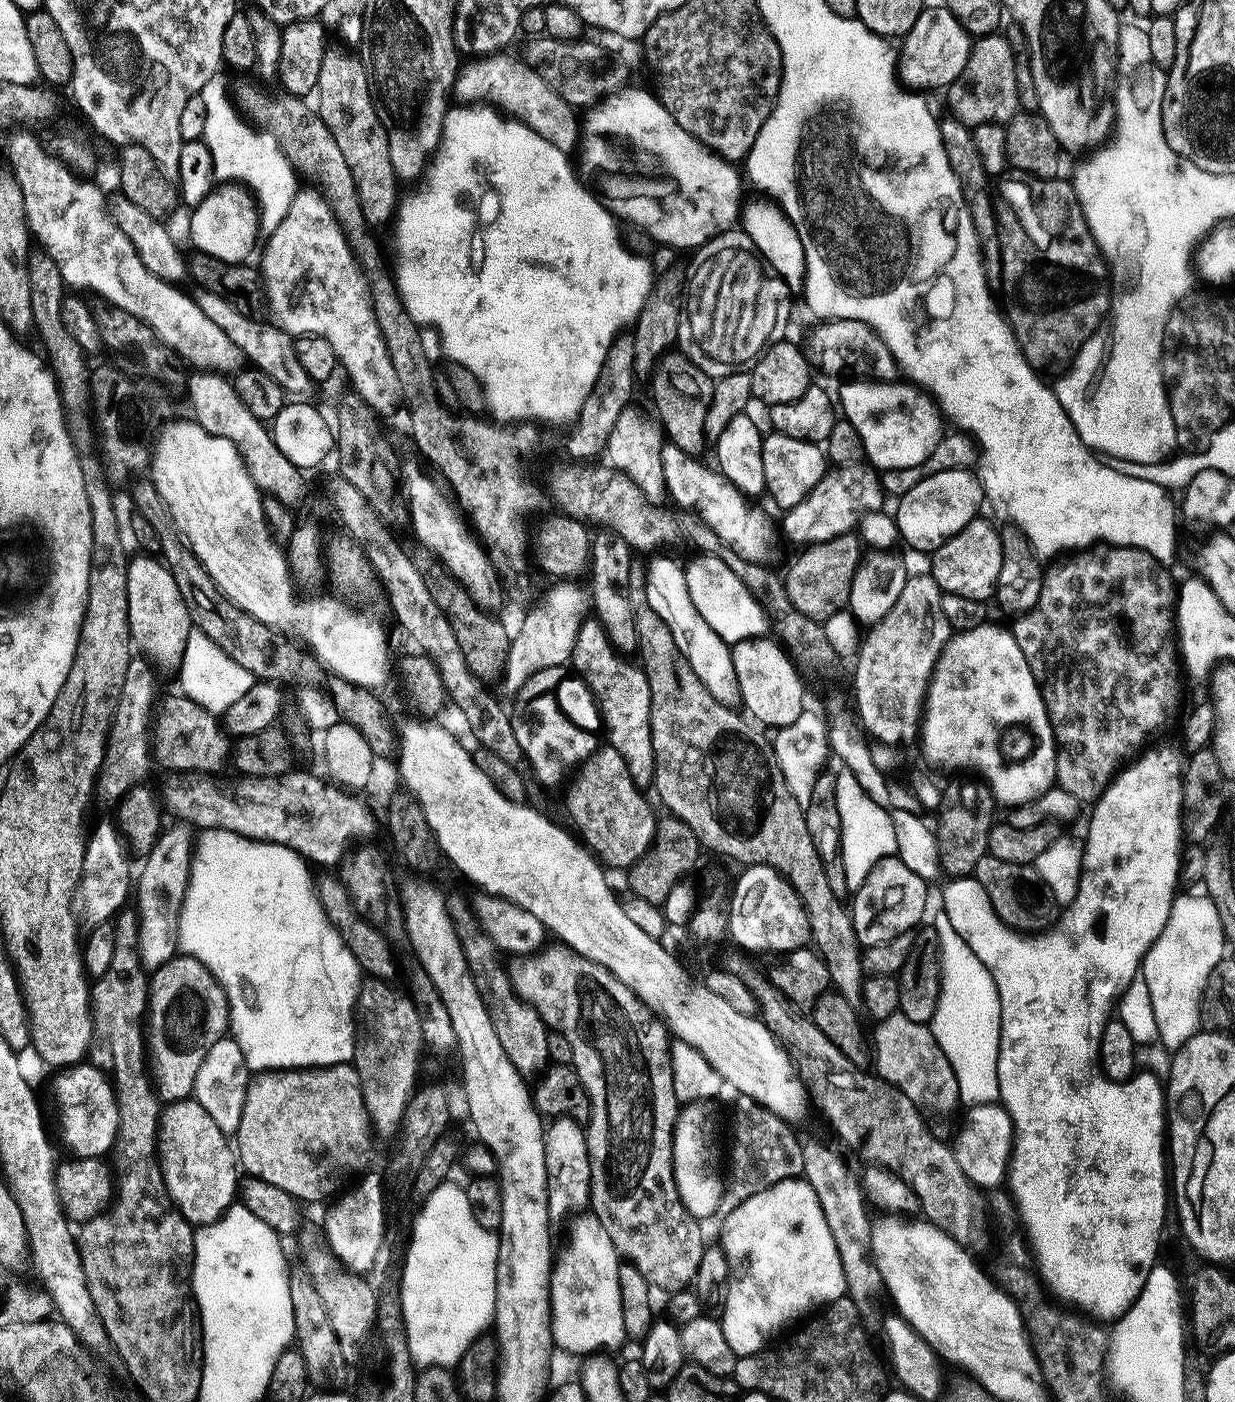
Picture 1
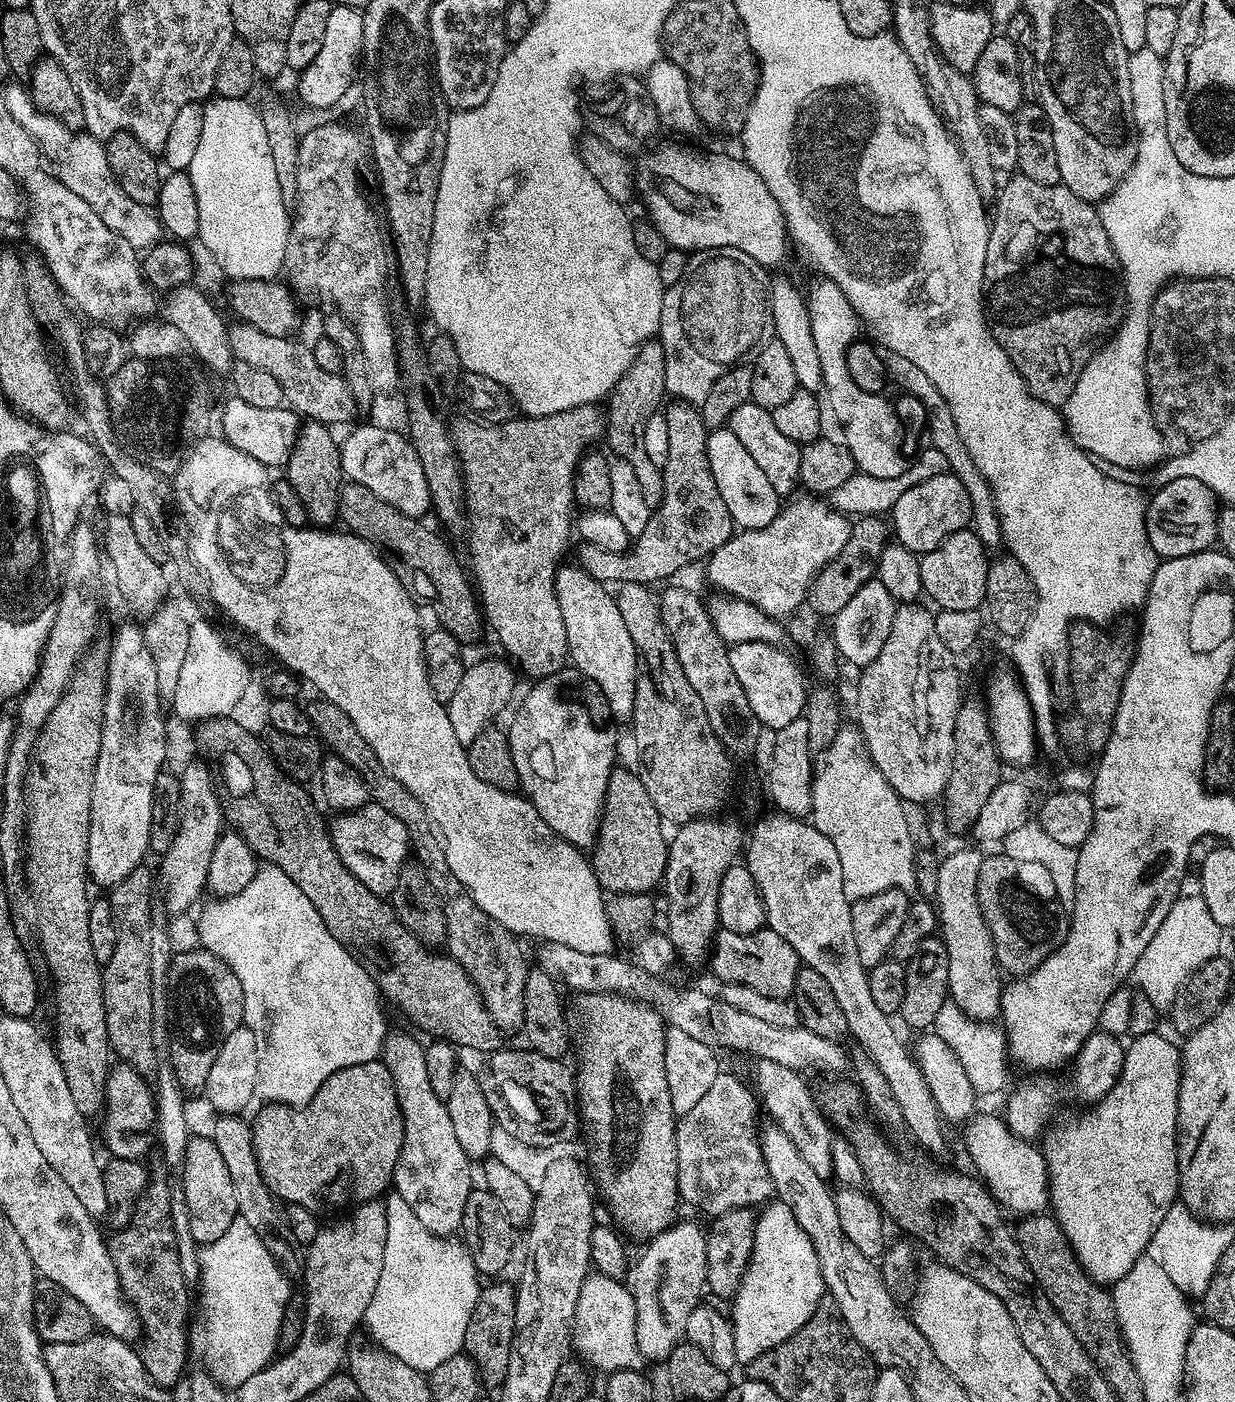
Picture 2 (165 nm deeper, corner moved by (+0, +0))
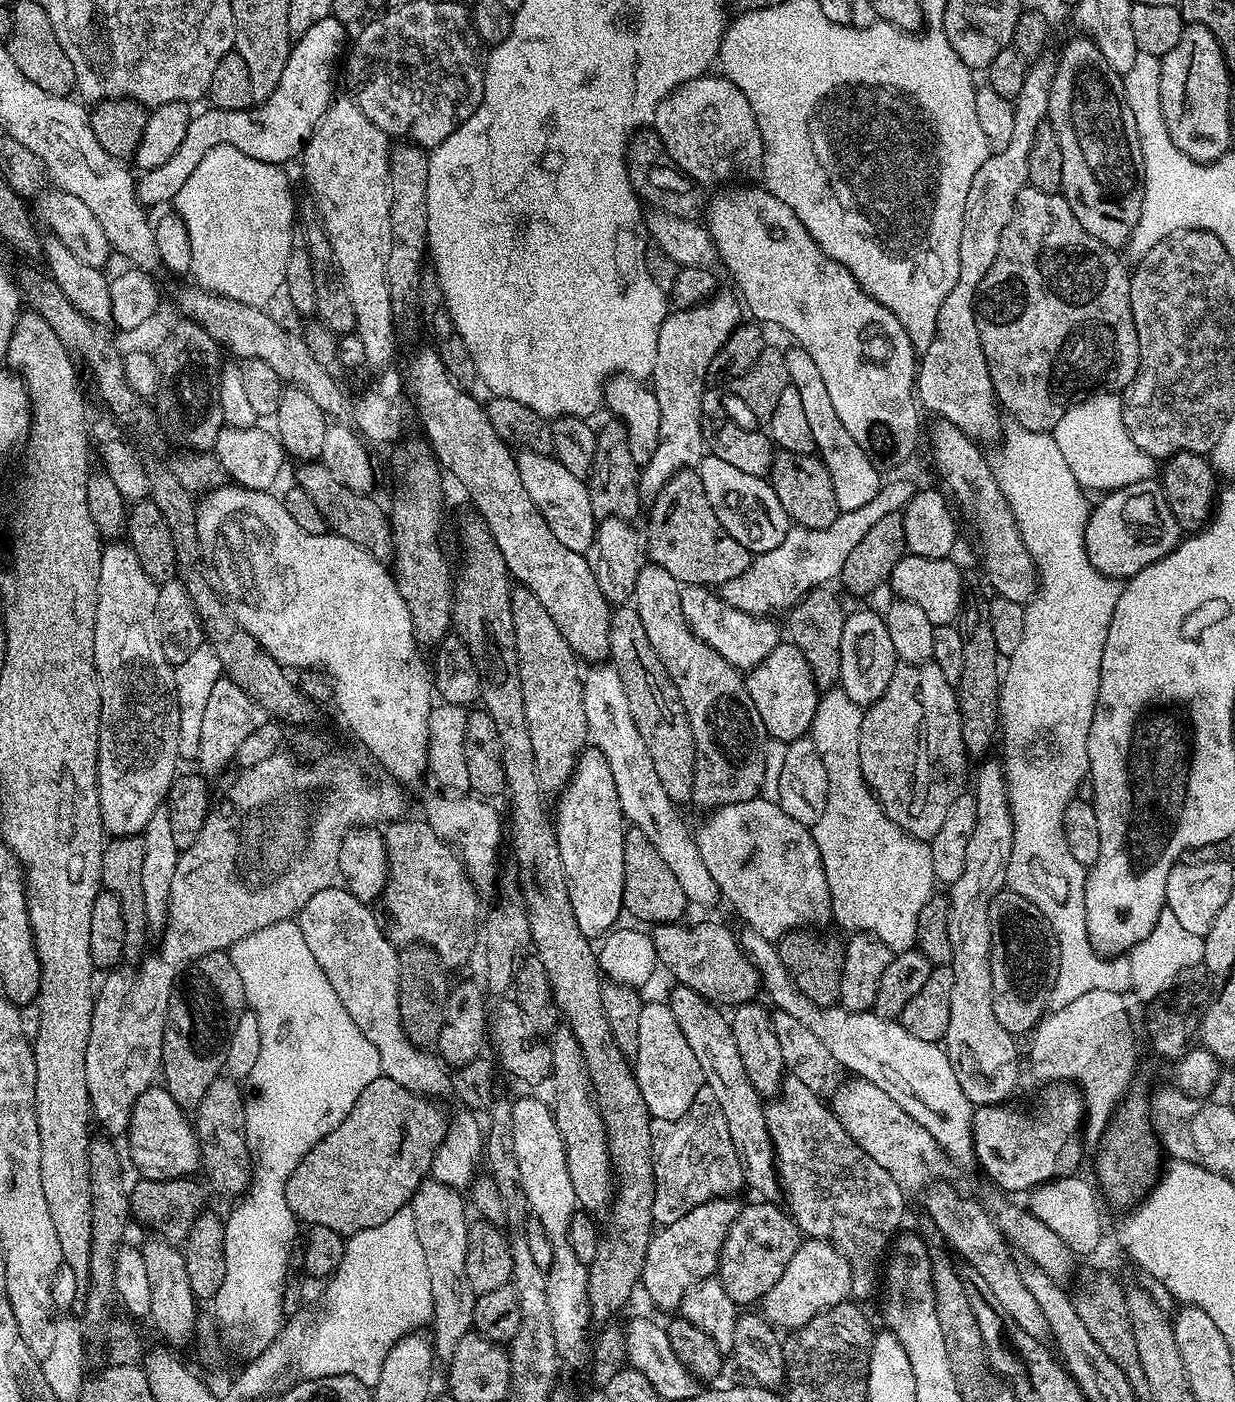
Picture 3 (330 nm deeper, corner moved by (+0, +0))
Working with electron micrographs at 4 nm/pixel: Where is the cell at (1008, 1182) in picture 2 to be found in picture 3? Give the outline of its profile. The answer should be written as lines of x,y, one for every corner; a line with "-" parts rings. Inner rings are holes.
1073,1174
1041,1185
1031,1193
1028,1208
1040,1222
1049,1226
1062,1242
1066,1242
1073,1255
1082,1256
1097,1250
1102,1240
1102,1216
1095,1187
1078,1177
1079,1175

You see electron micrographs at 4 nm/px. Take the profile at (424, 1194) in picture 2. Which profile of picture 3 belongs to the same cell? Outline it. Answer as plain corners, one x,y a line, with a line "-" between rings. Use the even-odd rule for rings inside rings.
426,1178
412,1196
410,1215
414,1218
416,1240
422,1244
424,1265
430,1277
432,1319
430,1333
435,1357
446,1362
473,1327
477,1292
466,1275
466,1242
469,1221
464,1212
463,1195
433,1178

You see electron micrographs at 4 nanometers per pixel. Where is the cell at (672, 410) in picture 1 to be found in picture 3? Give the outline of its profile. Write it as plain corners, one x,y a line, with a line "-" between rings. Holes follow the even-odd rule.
685,470
675,472
662,486
662,490
651,501
652,513
648,516
648,536
646,532
646,556
651,563
662,566
666,574
680,581
681,585
702,584
705,586
721,586
732,578
738,578
750,566
753,553
742,546
718,522
718,514
714,514
714,506
710,506
710,498
706,498
706,490
702,486
699,471

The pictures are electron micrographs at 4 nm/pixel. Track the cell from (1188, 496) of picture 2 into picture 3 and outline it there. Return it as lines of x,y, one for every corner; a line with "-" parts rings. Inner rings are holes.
1155,479
1134,482
1101,495
1088,513
1084,545
1090,562
1103,576
1131,578
1179,546
1182,529

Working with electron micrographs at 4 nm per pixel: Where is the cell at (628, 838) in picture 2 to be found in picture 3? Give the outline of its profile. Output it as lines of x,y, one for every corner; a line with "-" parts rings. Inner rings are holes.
629,827
624,833
624,849
622,850
622,866
624,867
624,906
623,911
628,912
636,920
645,920
648,926
658,924
674,924
685,919
684,911
690,908
690,901
686,894
682,894
682,886
678,882
678,878
674,878
674,874
670,870
670,866
666,866
666,862
662,862
662,858
658,854
658,850
654,850
654,842
650,842
650,838
646,838
646,834
642,834
642,830

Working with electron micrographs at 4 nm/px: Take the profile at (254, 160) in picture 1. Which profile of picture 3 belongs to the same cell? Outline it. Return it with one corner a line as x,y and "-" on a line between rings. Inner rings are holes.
234,146
212,148
198,166
194,174
186,178
182,190
178,190
174,201
175,215
182,218
186,234
190,234
190,276
197,280
203,291
233,300
236,304
249,304
264,308
284,287
286,278
286,258
292,249
292,215
296,208
292,205
292,188
288,185
285,169
278,164
258,162
242,154

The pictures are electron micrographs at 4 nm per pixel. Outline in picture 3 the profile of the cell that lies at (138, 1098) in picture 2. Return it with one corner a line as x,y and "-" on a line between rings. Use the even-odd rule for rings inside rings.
153,1086
139,1096
134,1102
128,1131
128,1156
132,1159
134,1167
140,1171
139,1175
145,1180
183,1180
195,1177
201,1171
200,1139
196,1137
196,1129
189,1113
170,1098
168,1091
163,1086

